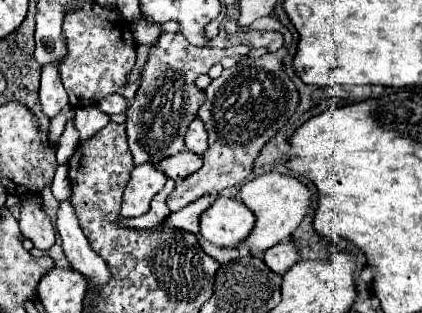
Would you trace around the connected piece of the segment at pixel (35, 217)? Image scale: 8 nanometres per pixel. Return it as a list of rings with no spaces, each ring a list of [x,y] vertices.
[[[22,197],[20,231],[26,239],[34,243],[36,249],[42,251],[48,251],[56,241],[56,229],[52,219],[44,213],[40,203],[28,203],[26,197]]]

